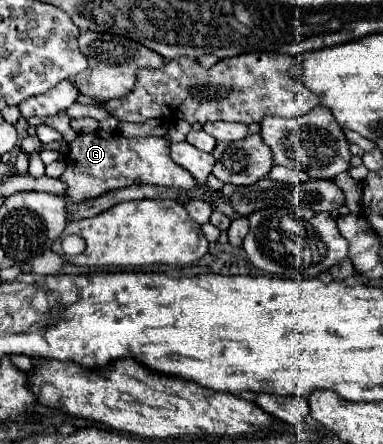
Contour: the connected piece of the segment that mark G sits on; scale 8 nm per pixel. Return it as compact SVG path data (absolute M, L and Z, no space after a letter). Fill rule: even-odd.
M103 130L91 134L79 134L71 144L65 156L67 170L61 180L69 186L67 194L73 202L83 202L97 198L109 190L133 186L133 184L151 184L163 188L181 188L193 190L195 180L185 168L173 164L169 156L167 138L123 138L121 134L107 134Z

